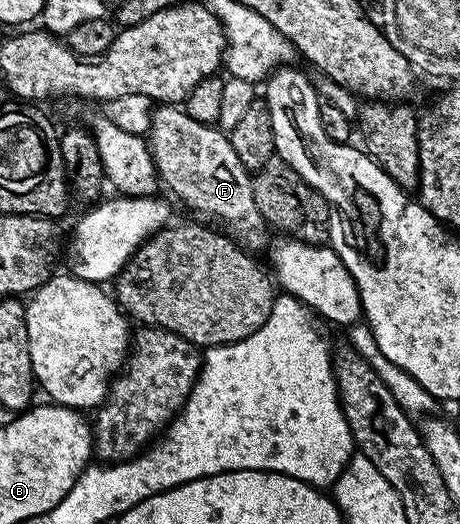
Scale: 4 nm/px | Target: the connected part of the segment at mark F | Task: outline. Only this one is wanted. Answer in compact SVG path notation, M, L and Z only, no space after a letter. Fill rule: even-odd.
M157 106L147 133L148 150L153 156L156 174L186 204L213 220L222 220L233 228L232 235L253 236L263 221L255 206L250 169L239 162L228 135L213 124L204 124L188 116L181 106Z

